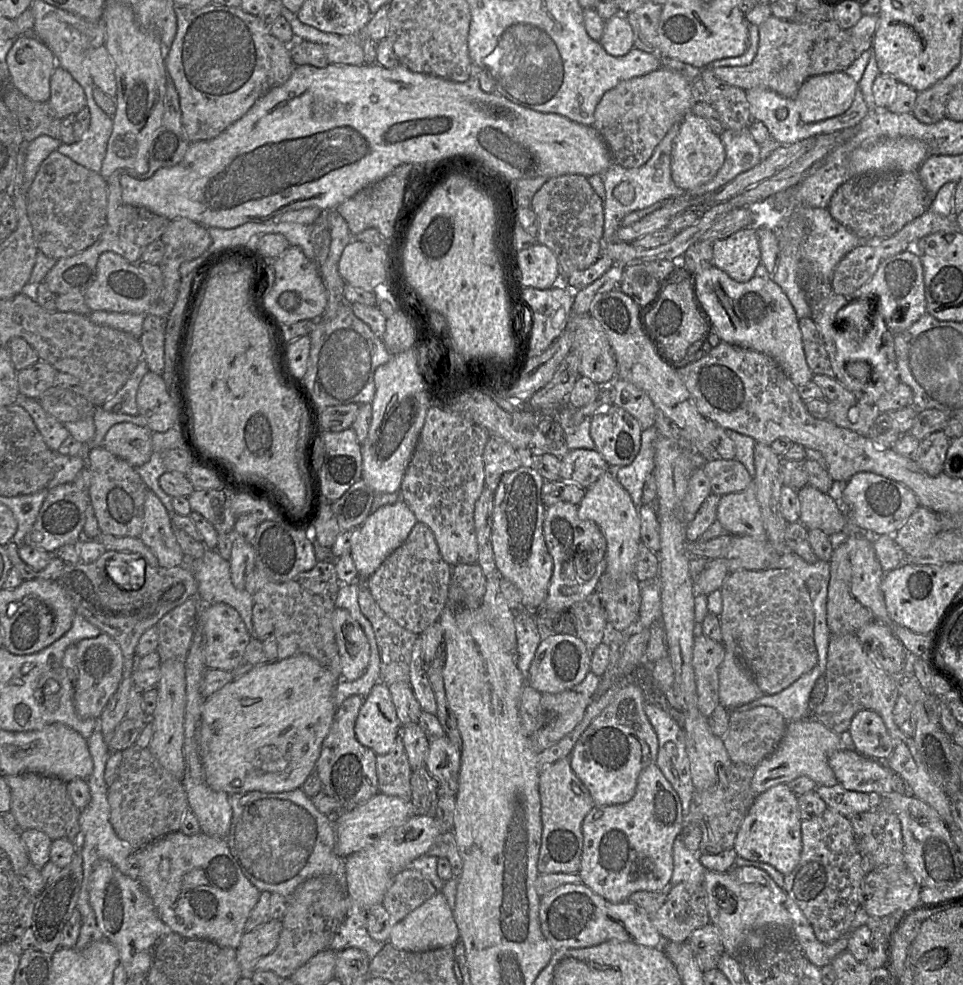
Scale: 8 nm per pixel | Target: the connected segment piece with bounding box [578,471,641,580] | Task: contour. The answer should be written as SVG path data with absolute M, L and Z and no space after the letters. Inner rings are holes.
M612 471L602 474L585 490L585 495L578 505L578 516L582 520L596 523L606 538L605 571L615 580L634 574L634 565L641 543L640 517L637 506Z

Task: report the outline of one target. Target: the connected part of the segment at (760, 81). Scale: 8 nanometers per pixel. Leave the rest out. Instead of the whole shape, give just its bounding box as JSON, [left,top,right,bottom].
[714,14,814,99]

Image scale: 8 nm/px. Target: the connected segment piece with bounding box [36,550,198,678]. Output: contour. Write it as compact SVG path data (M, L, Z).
M108 550L94 562L78 564L53 556L36 578L56 582L69 597L76 614L118 643L123 654L122 678L132 674L135 648L142 634L168 612L198 596L197 581L189 570L181 566L152 566L132 552Z

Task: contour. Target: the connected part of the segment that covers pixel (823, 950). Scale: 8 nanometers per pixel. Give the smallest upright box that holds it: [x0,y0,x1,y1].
[784,897,848,968]

